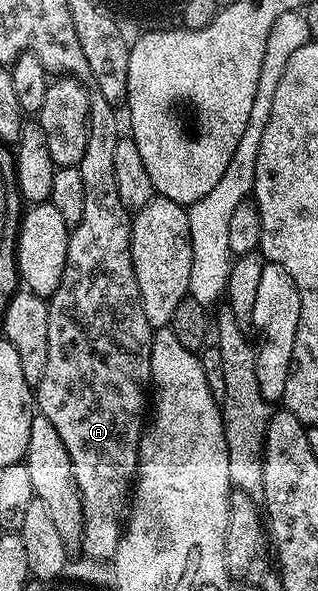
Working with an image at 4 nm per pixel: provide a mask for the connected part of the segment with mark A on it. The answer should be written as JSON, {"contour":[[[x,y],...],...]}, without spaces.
{"contour":[[[95,87],[89,88],[87,95],[88,138],[78,166],[82,171],[86,203],[82,223],[71,226],[68,234],[66,267],[60,286],[48,301],[50,348],[42,383],[34,387],[34,405],[39,416],[50,419],[54,431],[58,431],[58,439],[62,439],[66,447],[66,455],[70,455],[84,508],[82,549],[94,560],[108,563],[116,556],[140,459],[140,434],[146,428],[146,410],[150,405],[150,347],[154,330],[146,319],[146,311],[142,311],[138,279],[134,275],[133,214],[118,196],[118,182],[114,179],[114,147],[118,147],[122,136],[117,110],[102,99],[102,91]]]}

